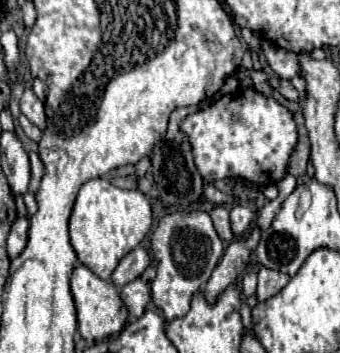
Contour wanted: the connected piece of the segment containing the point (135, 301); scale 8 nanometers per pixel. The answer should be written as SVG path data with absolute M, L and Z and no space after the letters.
M135 279L135 281L127 283L125 287L121 287L121 299L131 313L131 319L139 319L145 313L147 303L151 299L149 285L141 279Z

